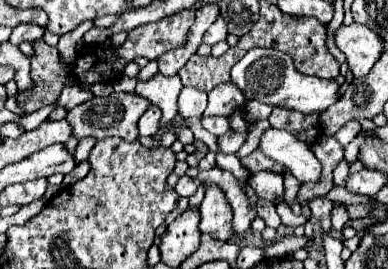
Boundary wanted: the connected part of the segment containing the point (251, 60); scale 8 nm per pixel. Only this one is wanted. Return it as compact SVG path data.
M250 49L234 67L232 67L231 81L240 87L244 97L258 99L260 103L268 103L272 107L282 105L288 109L296 109L302 113L314 113L324 111L332 103L338 101L338 89L340 85L334 79L320 79L310 75L300 75L292 63L290 55L284 55L276 49Z

